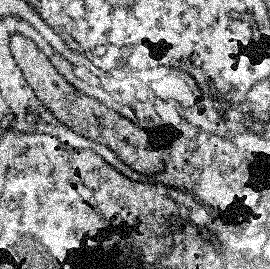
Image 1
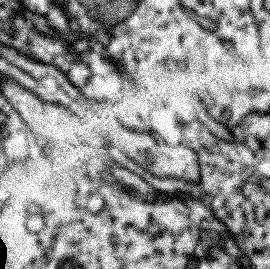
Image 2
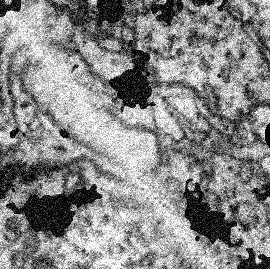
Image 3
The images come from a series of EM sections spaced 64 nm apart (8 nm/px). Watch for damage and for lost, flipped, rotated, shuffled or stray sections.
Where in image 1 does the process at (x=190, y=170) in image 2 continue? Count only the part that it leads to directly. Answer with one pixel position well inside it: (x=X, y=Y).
(x=139, y=149)

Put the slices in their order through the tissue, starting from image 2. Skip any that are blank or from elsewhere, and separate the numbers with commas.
2, 3, 1

